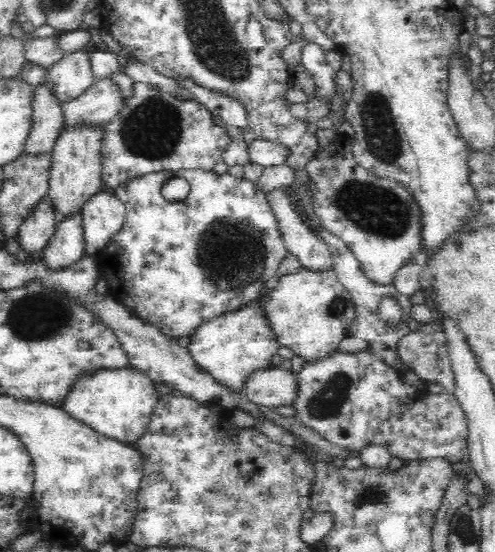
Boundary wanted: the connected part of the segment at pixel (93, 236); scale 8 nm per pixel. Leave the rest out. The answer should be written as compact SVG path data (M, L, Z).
M113 191L94 194L82 207L84 255L97 257L126 220L125 205Z

